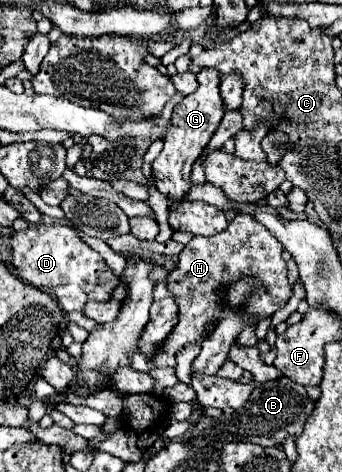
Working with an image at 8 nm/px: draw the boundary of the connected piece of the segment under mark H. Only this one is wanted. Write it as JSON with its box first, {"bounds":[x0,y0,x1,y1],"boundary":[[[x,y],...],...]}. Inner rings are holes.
{"bounds":[149,214,291,368],"boundary":[[[235,214],[229,226],[215,236],[191,238],[191,242],[179,254],[177,268],[171,272],[171,292],[175,292],[175,302],[179,306],[179,322],[175,332],[171,332],[171,336],[167,336],[163,342],[163,348],[149,360],[151,368],[175,368],[177,352],[181,352],[187,344],[209,336],[207,328],[209,324],[221,320],[219,306],[227,304],[225,294],[235,280],[257,278],[261,282],[259,288],[251,290],[243,304],[243,312],[247,312],[247,316],[263,320],[283,308],[291,298],[291,284],[287,282],[287,270],[281,252],[283,246],[279,240],[267,228],[263,228],[263,224],[243,214]]]}

